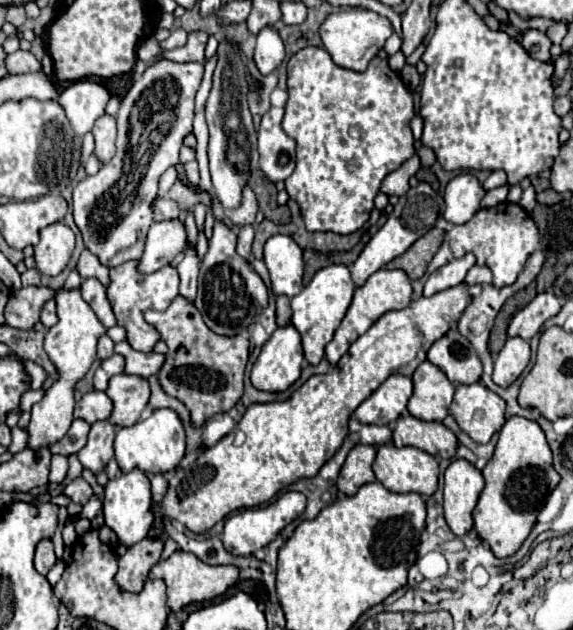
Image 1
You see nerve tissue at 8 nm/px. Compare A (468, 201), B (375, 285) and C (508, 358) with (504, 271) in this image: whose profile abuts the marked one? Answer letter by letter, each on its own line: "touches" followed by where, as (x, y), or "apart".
A: touches (468, 220)
B: apart
C: apart

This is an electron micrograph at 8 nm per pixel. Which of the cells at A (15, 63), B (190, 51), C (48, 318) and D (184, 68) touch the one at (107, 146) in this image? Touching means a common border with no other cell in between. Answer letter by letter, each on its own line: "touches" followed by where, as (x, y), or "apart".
A: apart
B: apart
C: apart
D: touches (115, 142)

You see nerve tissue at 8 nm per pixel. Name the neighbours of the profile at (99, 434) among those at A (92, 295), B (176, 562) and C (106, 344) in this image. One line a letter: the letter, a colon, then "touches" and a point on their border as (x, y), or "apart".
A: apart
B: apart
C: apart

